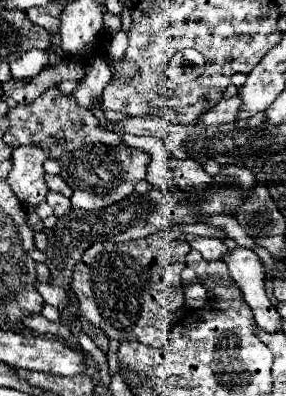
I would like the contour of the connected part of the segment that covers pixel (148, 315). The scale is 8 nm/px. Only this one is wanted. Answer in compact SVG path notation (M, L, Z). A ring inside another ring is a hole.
M193 223L193 225L175 225L173 231L163 237L159 233L153 233L147 239L125 241L125 243L103 241L89 247L73 271L73 291L81 301L81 315L89 319L97 329L101 329L109 339L141 341L143 345L153 345L153 347L165 345L167 333L173 323L173 315L177 309L183 307L179 273L183 271L185 257L191 251L187 241L181 239L185 235L205 235L205 237L221 237L221 239L227 237L225 231L221 229L215 229L205 223Z

